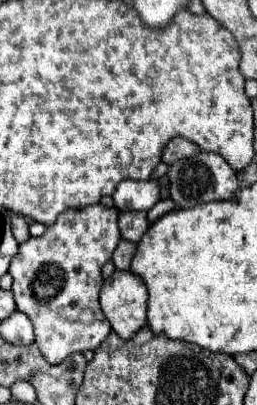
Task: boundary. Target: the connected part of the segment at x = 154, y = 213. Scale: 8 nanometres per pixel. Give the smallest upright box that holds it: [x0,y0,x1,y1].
[148,199,176,223]

